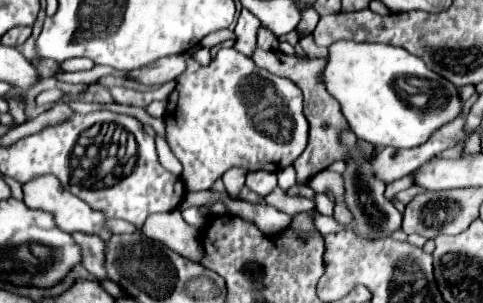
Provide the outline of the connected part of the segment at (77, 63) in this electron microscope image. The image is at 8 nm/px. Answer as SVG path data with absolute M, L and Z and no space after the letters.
M72 58L72 60L66 60L62 62L62 72L78 72L78 70L90 70L94 68L92 60L86 60L86 58Z

